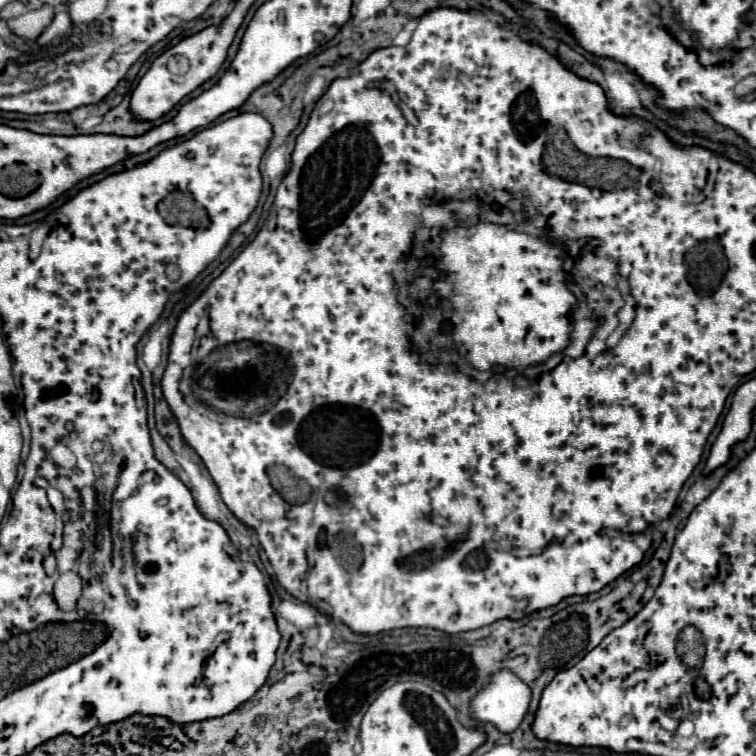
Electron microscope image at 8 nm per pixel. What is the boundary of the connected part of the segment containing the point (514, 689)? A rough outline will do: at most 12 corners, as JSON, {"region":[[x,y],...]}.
{"region":[[514,672],[492,674],[470,702],[470,718],[510,734],[532,700]]}

